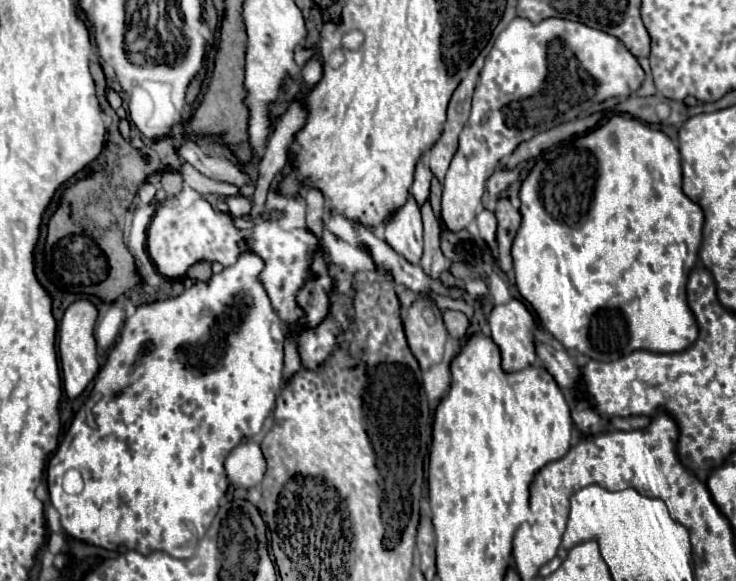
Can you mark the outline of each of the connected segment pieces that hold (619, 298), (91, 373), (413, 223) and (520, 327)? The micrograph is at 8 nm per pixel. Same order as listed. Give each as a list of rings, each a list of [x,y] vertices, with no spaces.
[[[611,115],[605,123],[595,127],[593,131],[573,137],[555,149],[543,153],[543,157],[535,163],[529,177],[521,185],[521,229],[513,241],[513,269],[517,291],[525,303],[531,305],[543,329],[547,329],[565,349],[575,349],[581,355],[593,361],[617,361],[623,355],[645,349],[653,353],[677,353],[683,351],[689,343],[699,337],[697,321],[687,305],[687,277],[697,263],[697,251],[701,243],[703,229],[703,211],[697,203],[693,203],[683,193],[683,169],[681,157],[675,143],[663,133],[649,129],[649,125],[629,117],[629,115]]]
[[[79,299],[71,303],[61,319],[59,327],[59,355],[61,355],[61,367],[63,367],[63,387],[69,399],[75,399],[83,393],[83,389],[95,379],[99,371],[97,363],[97,345],[95,345],[95,321],[97,321],[97,305],[89,299]]]
[[[409,195],[407,203],[403,207],[399,207],[395,213],[391,213],[391,217],[385,223],[385,241],[399,253],[403,255],[407,261],[419,265],[421,253],[423,253],[423,223],[421,223],[421,213],[419,213],[419,205],[415,201],[415,197]]]
[[[513,299],[507,305],[493,307],[489,315],[491,339],[501,351],[501,367],[505,373],[521,371],[537,365],[533,347],[533,315],[525,303]]]

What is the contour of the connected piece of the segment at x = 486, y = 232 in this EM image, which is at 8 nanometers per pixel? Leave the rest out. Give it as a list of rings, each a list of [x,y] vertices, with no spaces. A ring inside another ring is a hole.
[[[481,209],[477,215],[477,227],[479,227],[479,235],[495,249],[495,227],[497,227],[497,219],[489,209]]]

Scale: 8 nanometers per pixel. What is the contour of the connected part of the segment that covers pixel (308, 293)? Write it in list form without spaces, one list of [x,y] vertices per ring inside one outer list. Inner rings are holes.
[[[323,251],[315,253],[313,271],[317,273],[315,281],[309,281],[297,295],[299,305],[305,311],[305,321],[311,325],[317,325],[329,309],[329,297],[327,291],[331,289],[331,277],[327,273],[327,265],[323,261]]]

